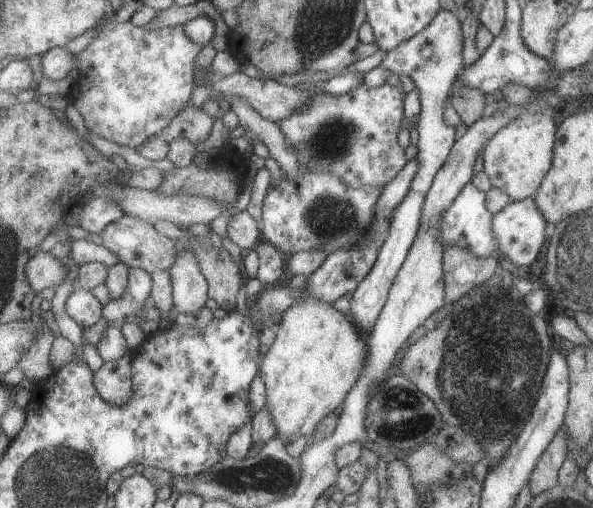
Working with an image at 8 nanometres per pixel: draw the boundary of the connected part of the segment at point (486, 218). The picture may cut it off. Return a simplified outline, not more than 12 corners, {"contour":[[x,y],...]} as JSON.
{"contour":[[467,183],[441,217],[441,245],[502,261],[486,193]]}

